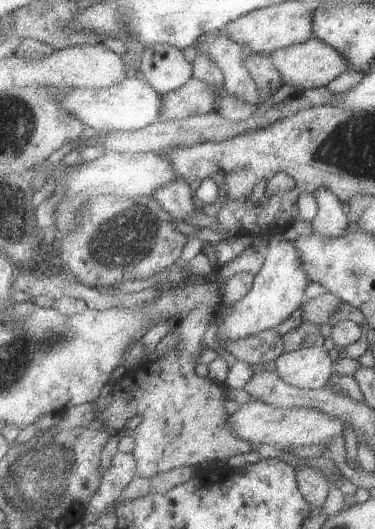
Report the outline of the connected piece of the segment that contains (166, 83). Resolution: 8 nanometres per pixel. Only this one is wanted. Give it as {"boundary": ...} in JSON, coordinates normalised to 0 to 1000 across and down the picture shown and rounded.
{"boundary":[[[419,83],[389,93],[376,119],[379,138],[432,178],[472,172],[520,147],[520,119],[483,91]]]}

